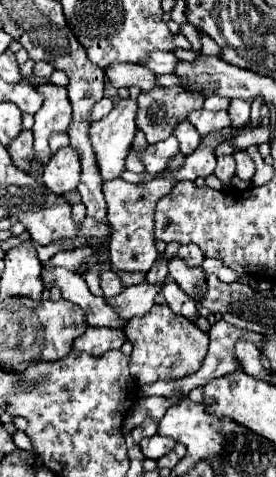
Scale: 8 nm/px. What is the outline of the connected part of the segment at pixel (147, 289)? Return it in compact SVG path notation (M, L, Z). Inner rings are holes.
M141 282L137 286L125 288L119 296L107 298L107 304L115 308L121 320L131 320L133 316L145 316L155 304L155 296L161 292L163 284L147 284Z

